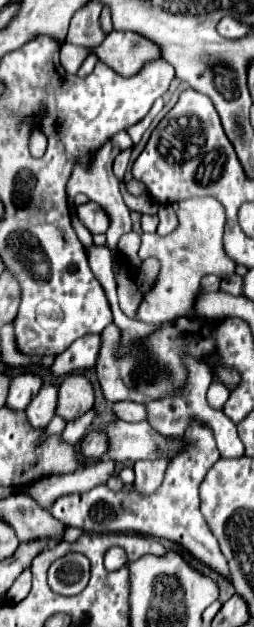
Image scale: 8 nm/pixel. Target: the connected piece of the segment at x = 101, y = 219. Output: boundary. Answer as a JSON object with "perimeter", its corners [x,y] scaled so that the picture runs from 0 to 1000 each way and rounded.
{"perimeter":[[[346,322],[307,329],[299,335],[307,348],[331,354],[331,360],[362,370],[362,373],[409,373],[433,360],[433,344],[417,341],[417,335],[378,325],[378,322]]]}

